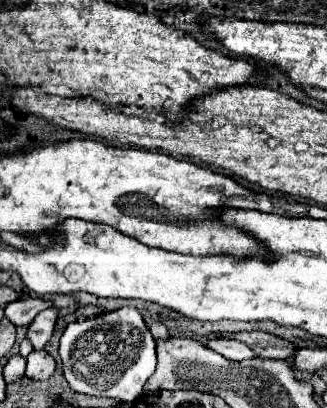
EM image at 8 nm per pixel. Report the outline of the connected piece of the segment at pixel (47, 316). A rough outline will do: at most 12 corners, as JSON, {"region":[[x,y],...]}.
{"region":[[45,309],[27,327],[27,339],[41,351],[51,339],[57,309]]}

